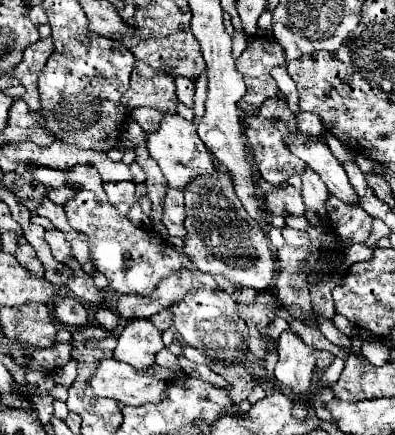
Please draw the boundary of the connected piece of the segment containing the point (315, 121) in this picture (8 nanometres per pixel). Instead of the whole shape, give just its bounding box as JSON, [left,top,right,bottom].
[295,111,326,136]

